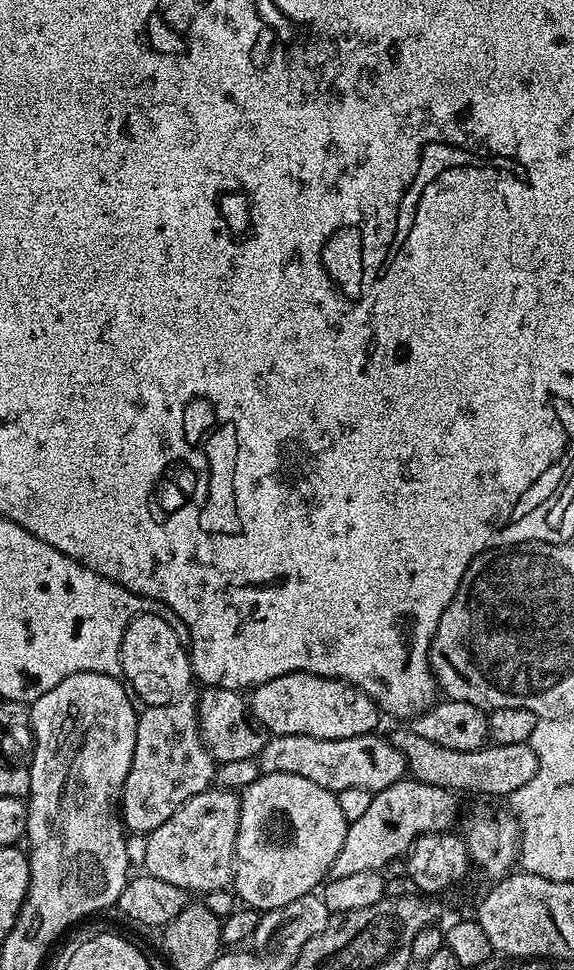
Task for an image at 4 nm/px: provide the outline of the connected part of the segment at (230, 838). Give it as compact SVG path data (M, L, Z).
M209 790L190 798L181 808L174 810L174 814L170 814L170 818L162 822L162 826L147 833L143 871L154 878L162 878L162 882L170 882L170 886L178 886L189 894L225 891L231 885L232 867L236 861L234 846L238 834L239 813L240 797L232 790Z

